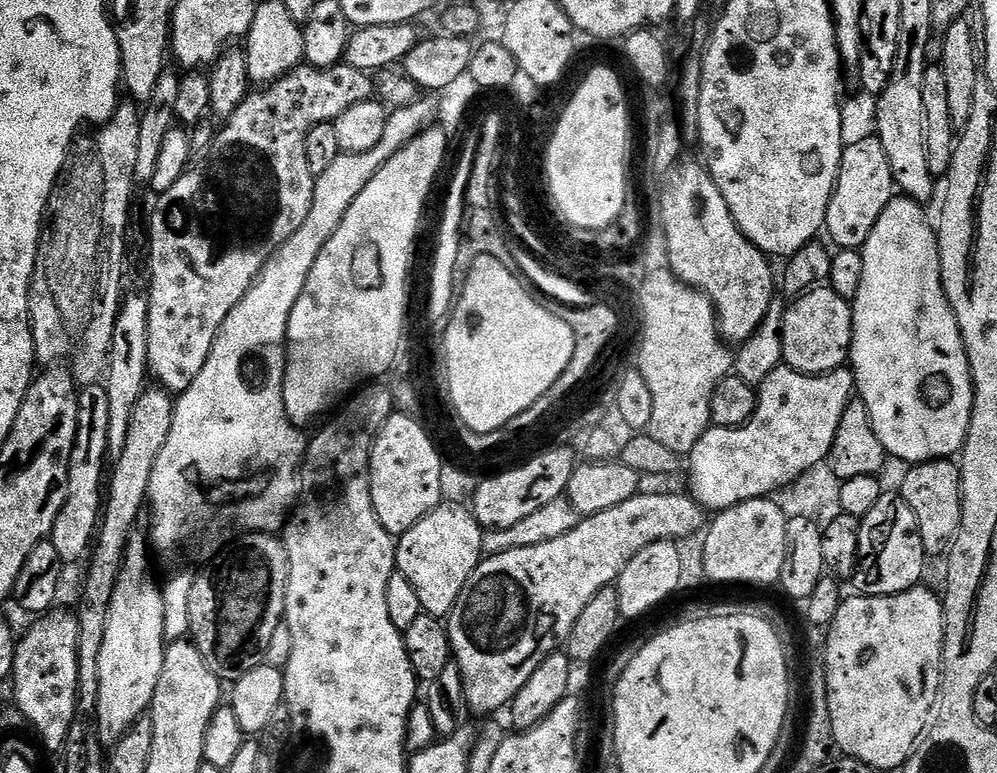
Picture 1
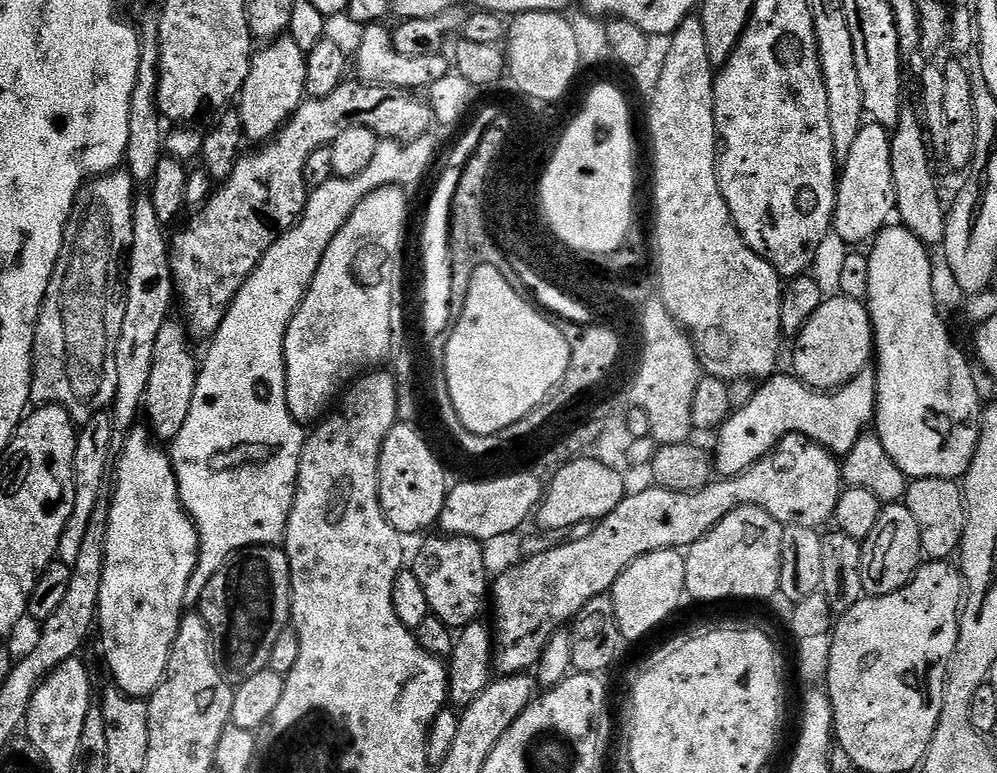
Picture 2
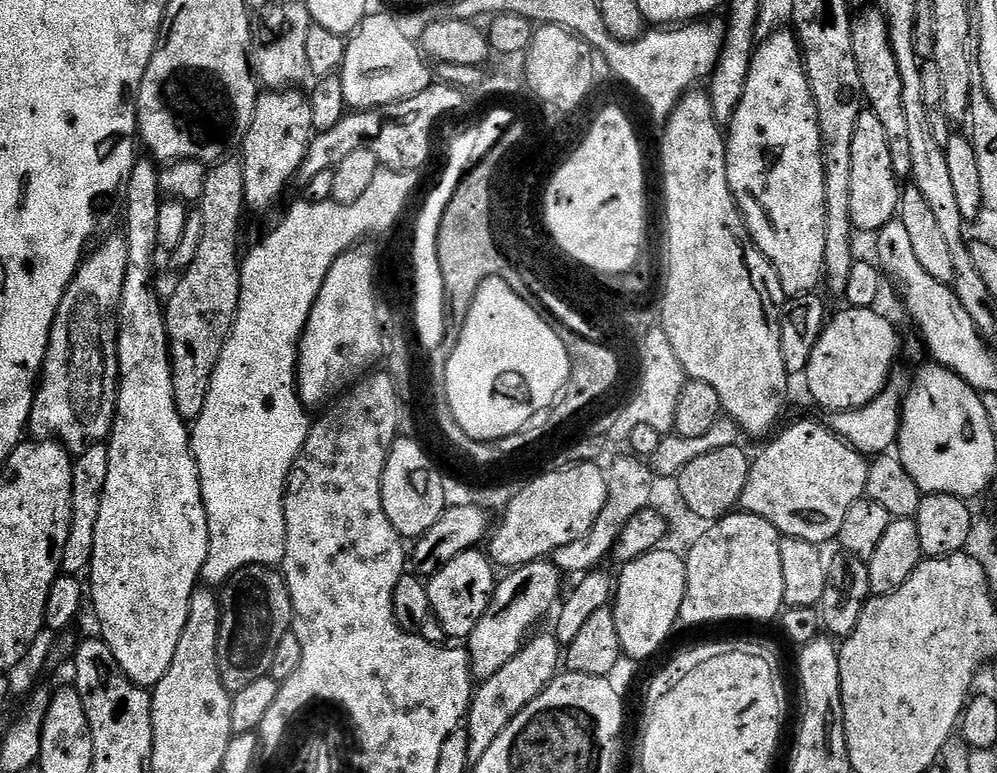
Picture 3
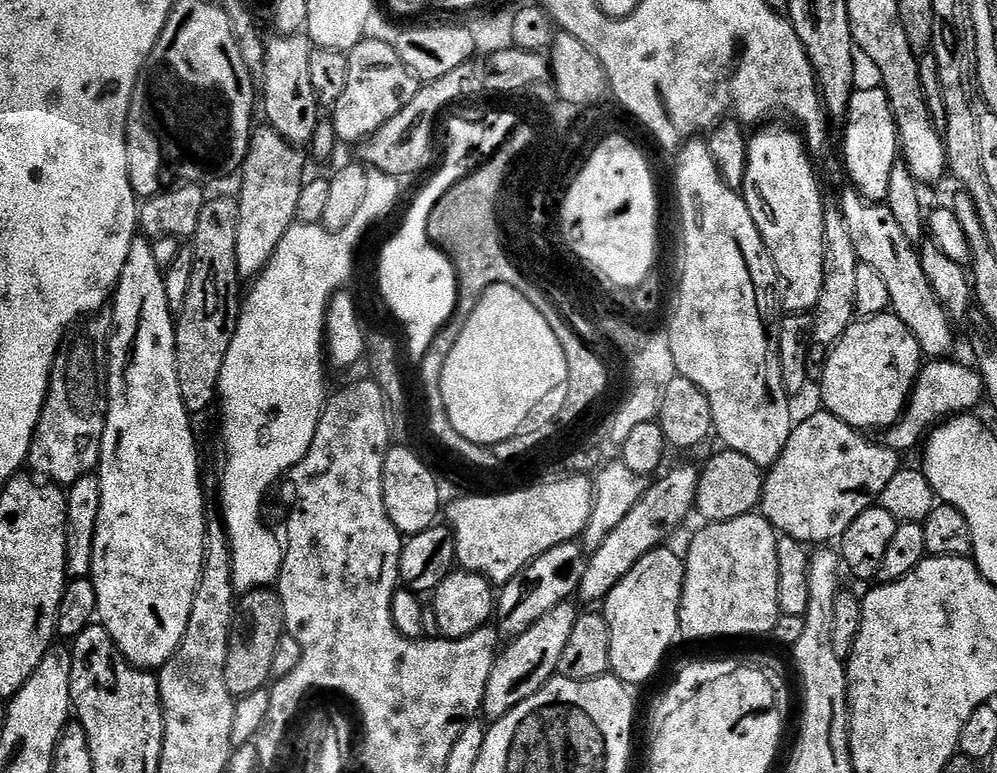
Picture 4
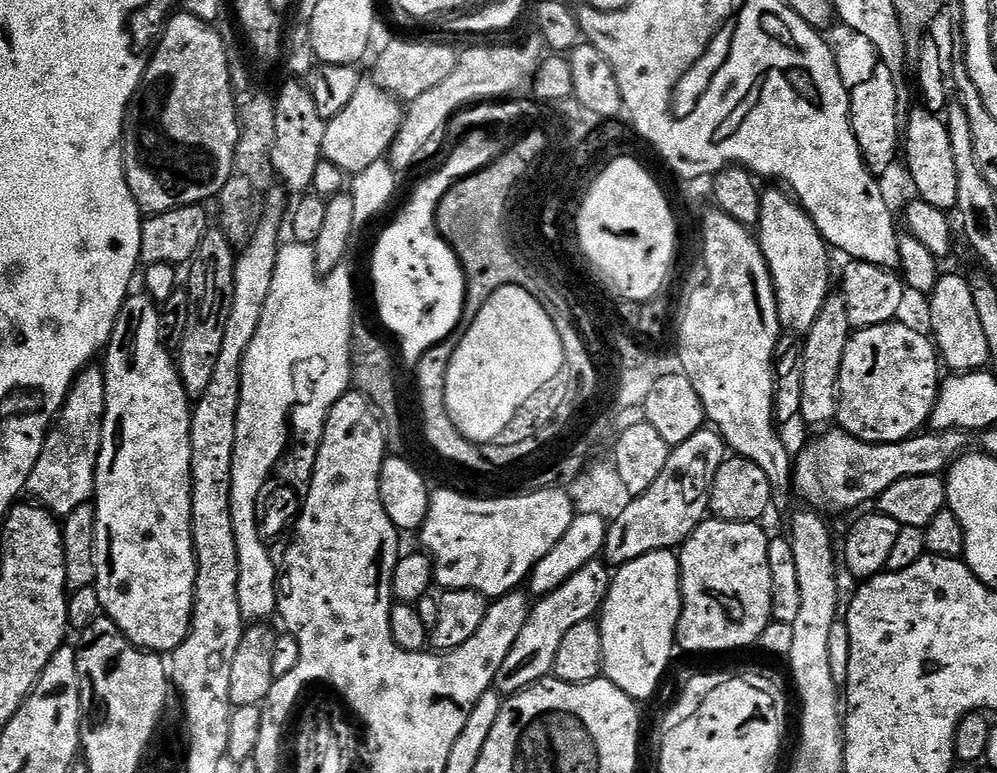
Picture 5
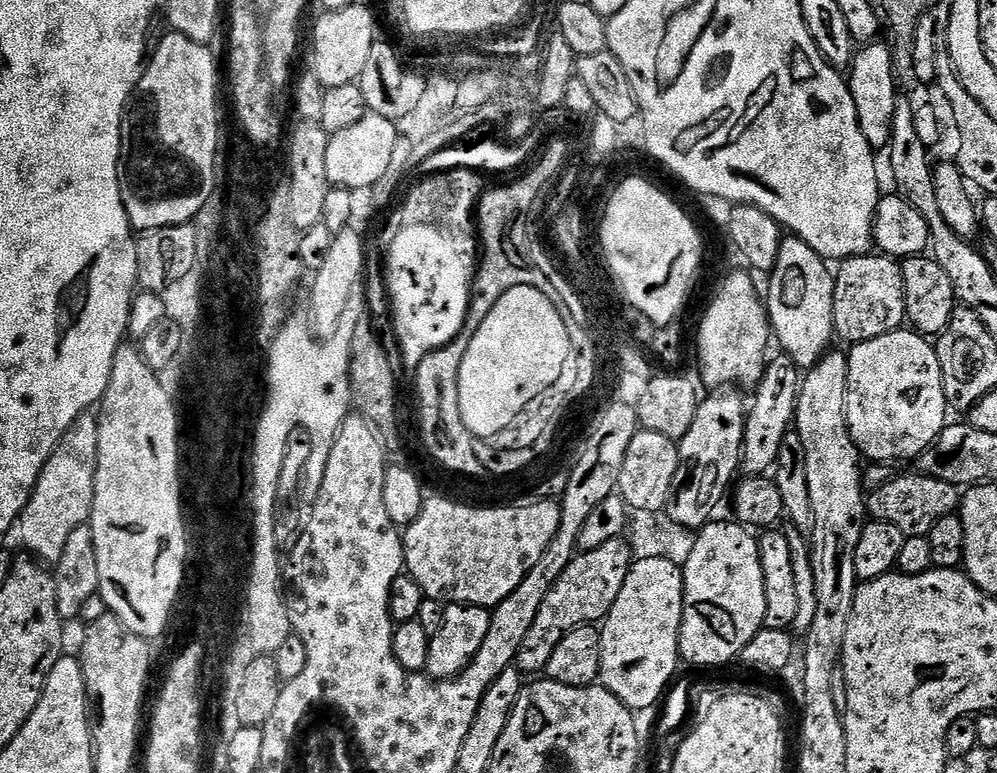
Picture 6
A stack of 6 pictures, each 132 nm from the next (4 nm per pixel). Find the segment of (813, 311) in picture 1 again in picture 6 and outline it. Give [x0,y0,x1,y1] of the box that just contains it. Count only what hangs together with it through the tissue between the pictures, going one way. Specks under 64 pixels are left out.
[848,330,949,462]

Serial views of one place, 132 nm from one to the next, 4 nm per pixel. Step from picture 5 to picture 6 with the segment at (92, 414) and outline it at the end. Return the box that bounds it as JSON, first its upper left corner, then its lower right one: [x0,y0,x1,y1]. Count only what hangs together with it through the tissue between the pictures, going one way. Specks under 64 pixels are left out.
[18,415,99,565]

